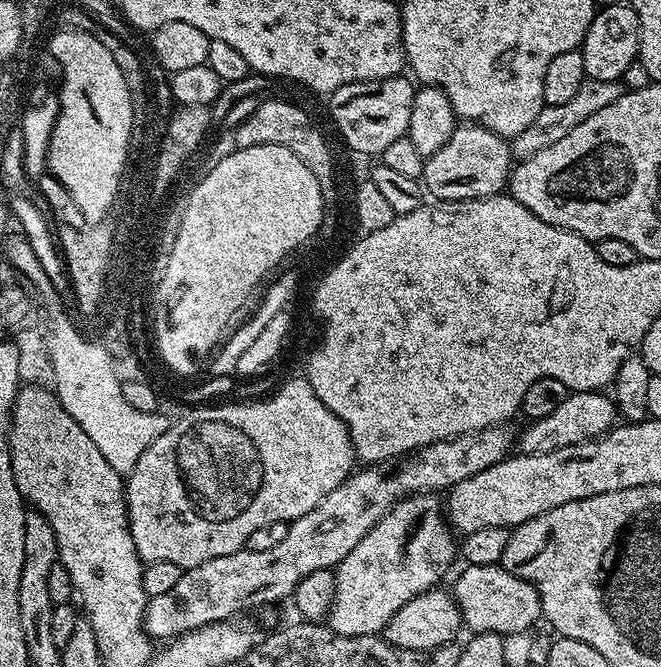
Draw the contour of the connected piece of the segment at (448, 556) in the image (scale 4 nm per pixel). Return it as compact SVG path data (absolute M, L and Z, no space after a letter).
M430 492L405 496L396 501L354 550L336 565L336 593L326 617L327 626L340 637L383 633L390 618L394 618L410 598L433 591L439 585L436 583L447 574L452 559L457 556L458 540L442 511L441 497Z

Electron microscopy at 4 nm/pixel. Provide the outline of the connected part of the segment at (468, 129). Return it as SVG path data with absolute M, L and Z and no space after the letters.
M467 122L461 123L455 130L450 138L450 142L446 142L446 146L442 146L442 150L438 150L433 156L427 157L424 161L424 174L422 177L422 187L433 201L439 202L441 200L481 200L487 196L499 196L507 189L508 177L514 167L512 159L512 150L509 141L505 137L494 134L490 130L486 130L481 124L470 124Z

